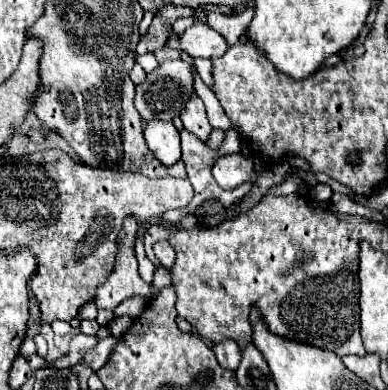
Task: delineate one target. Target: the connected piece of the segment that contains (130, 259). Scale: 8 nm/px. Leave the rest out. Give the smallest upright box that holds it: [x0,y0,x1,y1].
[94,220,150,310]

